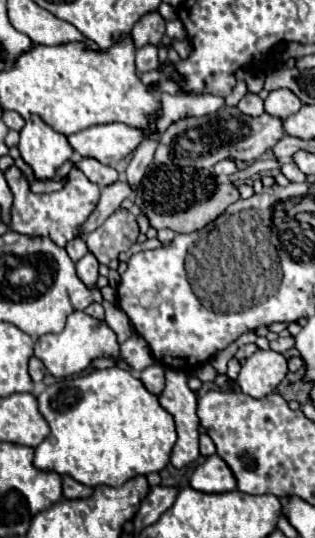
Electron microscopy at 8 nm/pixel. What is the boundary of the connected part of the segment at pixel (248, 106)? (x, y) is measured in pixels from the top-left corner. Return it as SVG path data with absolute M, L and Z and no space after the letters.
M247 92L247 94L239 100L237 108L239 108L243 114L247 114L247 116L261 116L261 114L263 114L263 100L259 98L259 94Z

